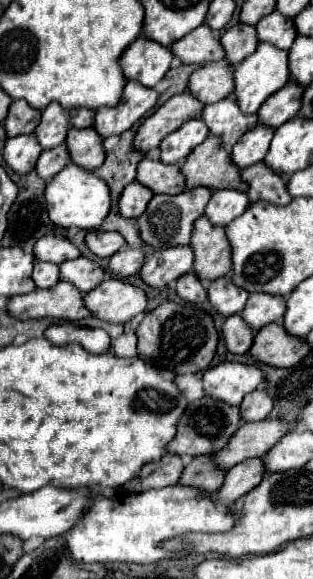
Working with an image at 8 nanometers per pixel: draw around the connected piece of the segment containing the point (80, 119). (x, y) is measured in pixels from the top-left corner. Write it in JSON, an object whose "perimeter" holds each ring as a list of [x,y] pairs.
{"perimeter":[[[77,108],[71,112],[71,124],[75,128],[89,128],[93,126],[93,120],[95,120],[95,110],[91,108]]]}

